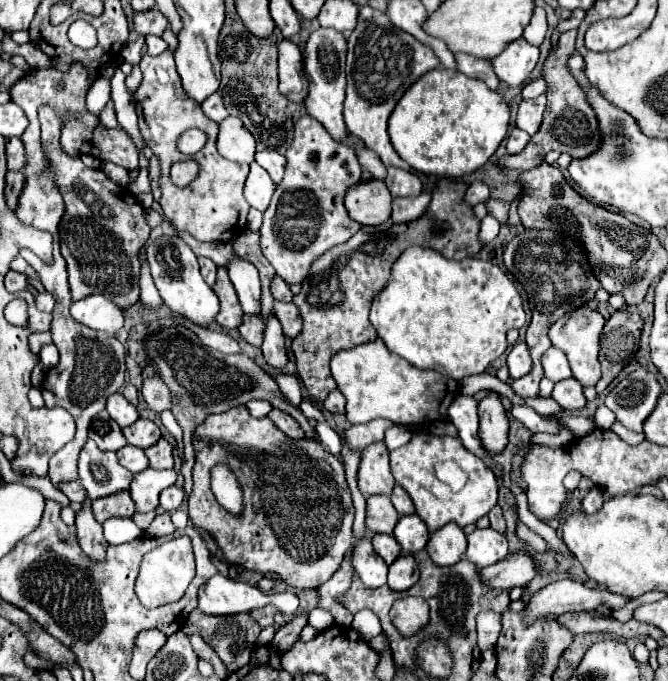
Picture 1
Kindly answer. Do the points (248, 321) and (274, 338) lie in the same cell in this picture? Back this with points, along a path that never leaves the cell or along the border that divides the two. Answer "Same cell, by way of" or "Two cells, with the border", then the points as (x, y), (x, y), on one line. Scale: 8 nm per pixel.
Two cells, with the border (260, 347), (263, 343), (263, 318)

